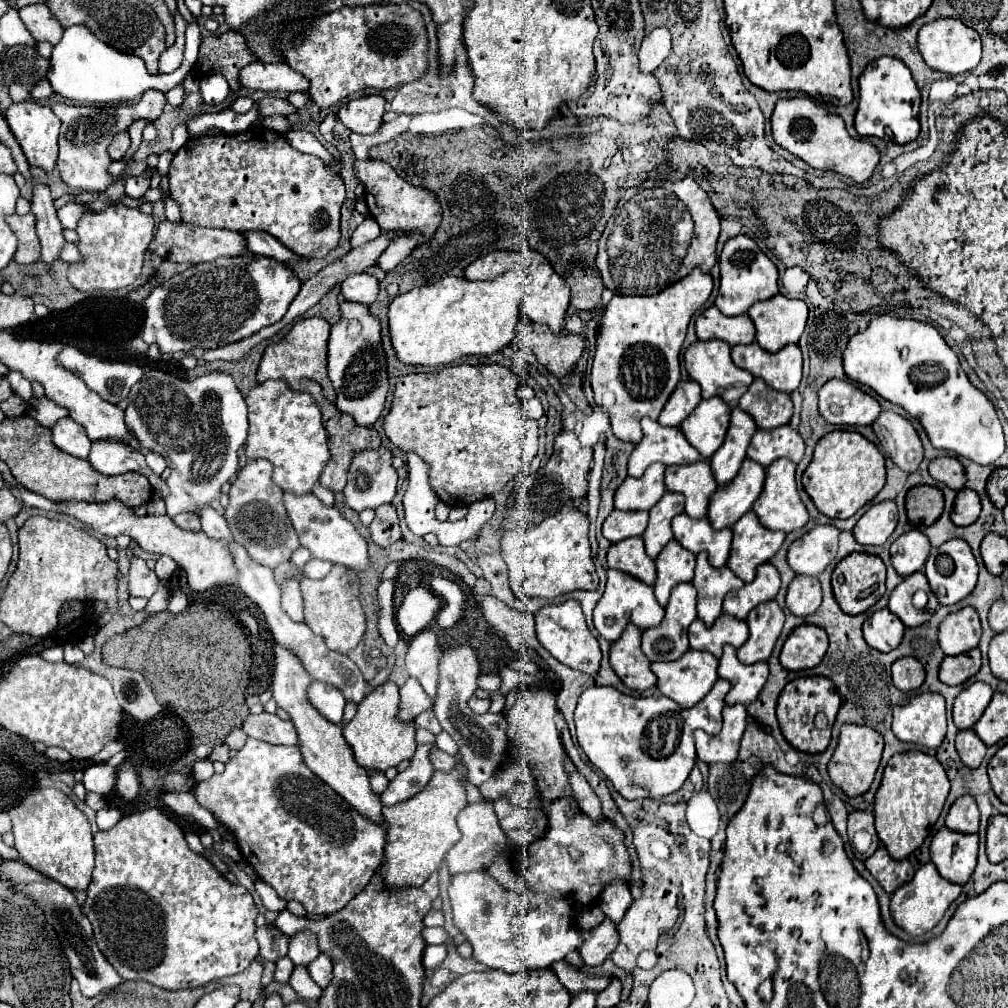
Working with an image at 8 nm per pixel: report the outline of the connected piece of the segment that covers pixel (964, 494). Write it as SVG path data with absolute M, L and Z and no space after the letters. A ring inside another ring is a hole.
M961 488L957 492L955 506L953 506L953 512L951 512L953 524L969 526L979 518L979 512L981 512L981 502L979 502L977 492L973 492L969 488Z

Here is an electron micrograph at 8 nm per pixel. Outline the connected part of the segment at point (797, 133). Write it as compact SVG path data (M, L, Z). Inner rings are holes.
M809 96L779 98L771 116L771 128L773 138L781 148L799 156L817 170L839 172L857 184L865 182L879 164L879 150L873 144L851 138L845 130L843 118L827 112L825 106L819 106Z

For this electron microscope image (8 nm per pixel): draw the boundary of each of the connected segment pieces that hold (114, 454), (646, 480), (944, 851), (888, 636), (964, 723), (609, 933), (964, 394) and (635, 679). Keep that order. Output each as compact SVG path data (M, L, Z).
M99 440L89 452L89 464L105 476L117 476L123 472L141 472L145 468L145 456L133 452L129 446L113 440Z
M651 464L641 478L627 476L623 484L615 490L615 508L617 510L649 510L665 494L663 482L663 464Z
M943 826L931 840L931 862L943 878L963 886L975 870L977 846L977 834L951 832Z
M889 608L875 610L863 624L865 642L879 652L891 652L897 648L903 632L905 624L893 612L889 612Z
M973 682L961 690L953 702L953 722L959 730L973 728L993 698L993 688L985 682Z
M605 918L593 930L583 930L583 944L579 946L579 954L587 966L599 966L619 942L617 928L611 918Z
M877 316L847 342L843 368L849 380L867 384L879 396L903 406L917 418L935 448L951 450L977 464L993 464L1003 454L1003 428L991 400L969 382L957 354L947 346L935 326Z
M629 624L623 630L623 636L611 644L611 666L615 674L633 690L647 690L655 686L655 674L649 668L647 656L641 650L641 630L635 624Z

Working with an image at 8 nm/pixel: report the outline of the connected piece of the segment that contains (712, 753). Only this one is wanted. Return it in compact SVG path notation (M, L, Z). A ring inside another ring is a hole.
M725 704L723 708L723 728L719 734L709 736L703 730L695 730L697 758L715 764L715 762L733 762L739 752L741 736L747 728L747 712L743 704Z

